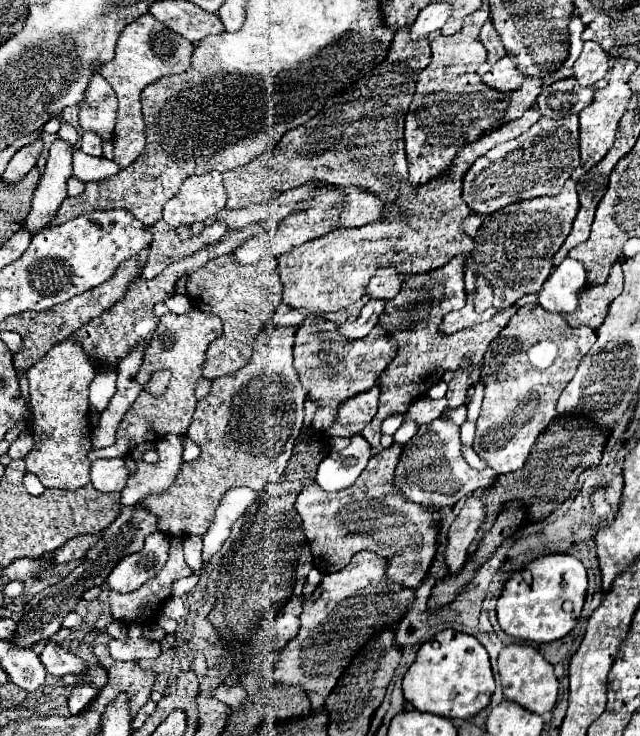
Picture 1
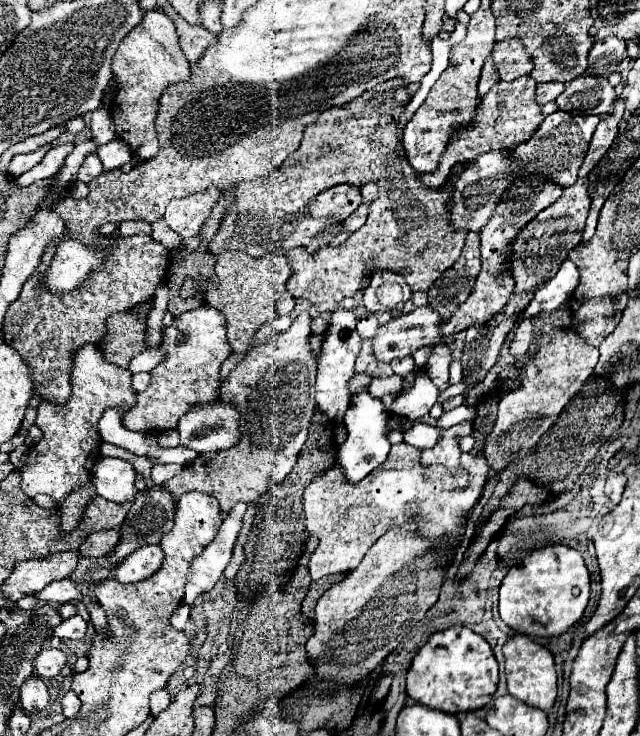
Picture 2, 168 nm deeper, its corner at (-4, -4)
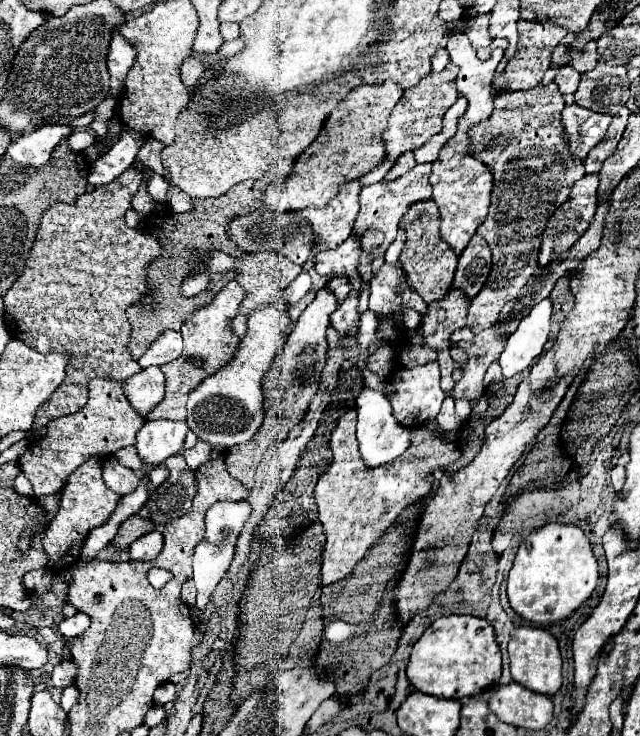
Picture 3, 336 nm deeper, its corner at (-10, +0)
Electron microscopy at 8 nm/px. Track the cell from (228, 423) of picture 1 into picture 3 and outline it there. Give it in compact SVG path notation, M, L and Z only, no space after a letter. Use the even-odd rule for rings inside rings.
M320 288L316 298L300 314L300 318L298 318L294 330L290 332L288 340L284 342L284 346L276 352L276 356L270 364L270 370L264 374L264 380L262 380L264 422L260 426L260 432L256 432L256 438L252 438L248 444L228 449L224 458L230 474L232 474L230 468L246 468L246 474L232 474L244 486L250 486L250 488L254 486L254 474L256 474L258 462L264 456L264 452L272 444L288 438L288 432L304 420L308 406L320 388L320 374L326 366L326 354L328 354L326 326L330 322L330 314L334 310L336 310L336 296L330 294L330 290Z

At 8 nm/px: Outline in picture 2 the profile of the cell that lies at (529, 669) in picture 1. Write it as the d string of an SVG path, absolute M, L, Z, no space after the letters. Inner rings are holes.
M516 634L504 644L504 658L506 658L504 672L508 680L508 694L548 712L556 700L556 680L558 680L550 650L524 634Z

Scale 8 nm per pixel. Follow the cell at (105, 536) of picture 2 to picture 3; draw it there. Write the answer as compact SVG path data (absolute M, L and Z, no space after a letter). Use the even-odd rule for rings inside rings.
M138 514L136 516L130 516L126 522L122 522L122 526L120 526L118 534L112 538L110 546L128 548L134 540L138 540L140 536L144 536L144 534L148 534L152 530L154 530L154 526L146 518L142 518Z

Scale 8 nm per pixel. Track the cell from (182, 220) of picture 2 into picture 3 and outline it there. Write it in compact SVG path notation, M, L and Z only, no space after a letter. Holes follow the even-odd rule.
M168 188L168 194L166 194L166 202L168 202L168 206L174 210L174 212L190 212L190 210L194 210L194 206L192 206L192 198L188 196L188 194L184 194L182 190L178 190L178 188Z

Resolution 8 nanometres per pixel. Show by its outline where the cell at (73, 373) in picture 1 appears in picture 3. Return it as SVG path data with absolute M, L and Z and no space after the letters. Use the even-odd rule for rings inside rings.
M94 378L88 384L88 404L76 414L50 420L46 436L36 440L18 460L20 470L30 480L36 496L58 494L66 484L66 478L92 456L114 454L124 446L136 442L136 432L142 428L144 418L134 410L124 394L124 380Z

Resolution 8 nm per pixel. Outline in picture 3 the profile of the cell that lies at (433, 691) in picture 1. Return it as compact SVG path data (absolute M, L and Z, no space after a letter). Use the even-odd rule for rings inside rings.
M446 616L432 622L414 644L406 674L410 684L438 698L472 698L500 680L500 648L488 620L476 616Z

